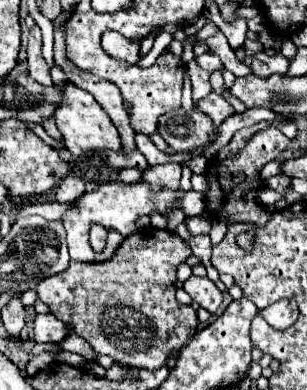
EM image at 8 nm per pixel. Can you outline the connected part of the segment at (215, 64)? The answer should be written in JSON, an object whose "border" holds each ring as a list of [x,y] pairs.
{"border":[[[204,53],[204,55],[200,55],[200,57],[196,57],[196,61],[200,63],[200,67],[204,67],[206,71],[222,71],[224,69],[224,65],[222,65],[222,61],[214,55],[214,53]]]}

